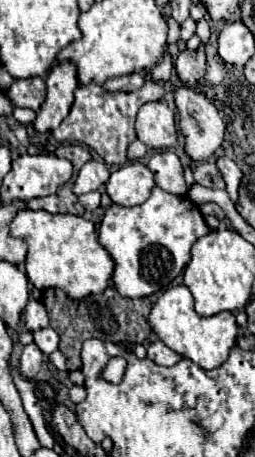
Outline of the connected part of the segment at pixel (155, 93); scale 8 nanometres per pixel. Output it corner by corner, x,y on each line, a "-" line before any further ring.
147,80
135,92
107,92
97,84
81,86
75,90
75,102
69,116
55,128
51,134
61,144
83,144
95,150
109,166
121,166
127,162
127,146
137,138
135,136
135,114
145,102
159,100
165,94
163,84

